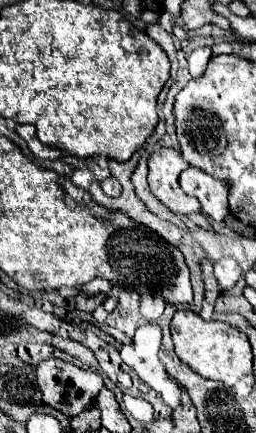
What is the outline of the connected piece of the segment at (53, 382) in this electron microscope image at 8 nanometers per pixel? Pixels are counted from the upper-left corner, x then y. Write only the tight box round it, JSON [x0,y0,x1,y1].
[36,359,104,417]

